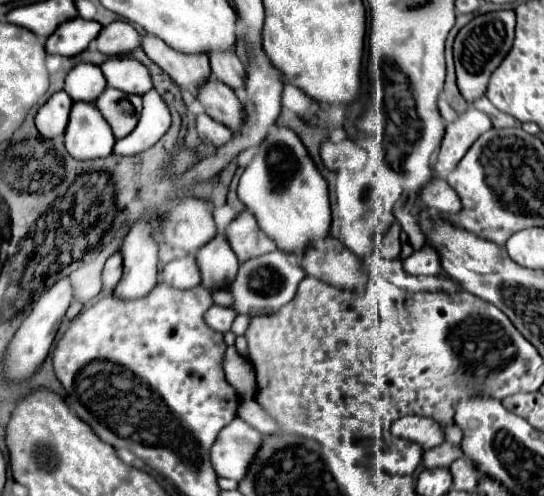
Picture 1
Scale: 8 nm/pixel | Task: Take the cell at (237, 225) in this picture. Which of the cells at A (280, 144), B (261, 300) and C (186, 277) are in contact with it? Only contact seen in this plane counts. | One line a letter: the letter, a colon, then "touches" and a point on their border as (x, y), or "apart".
A: touches (261, 227)
B: touches (259, 255)
C: apart

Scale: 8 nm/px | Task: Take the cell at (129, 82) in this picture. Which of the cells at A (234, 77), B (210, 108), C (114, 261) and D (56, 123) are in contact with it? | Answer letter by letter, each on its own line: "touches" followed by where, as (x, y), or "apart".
A: apart
B: apart
C: apart
D: apart

